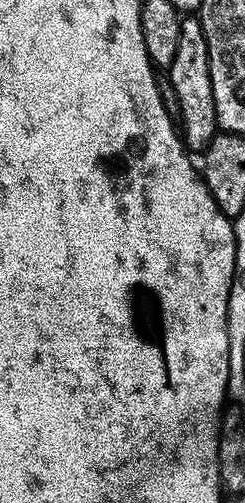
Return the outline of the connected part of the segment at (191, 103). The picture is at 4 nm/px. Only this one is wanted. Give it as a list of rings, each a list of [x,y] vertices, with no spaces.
[[[181,19],[181,39],[177,42],[177,54],[173,57],[169,75],[173,82],[173,90],[177,90],[177,103],[181,105],[181,112],[177,117],[181,125],[181,139],[192,153],[202,153],[216,134],[217,121],[213,102],[213,82],[209,74],[209,46],[205,42],[199,19]]]

